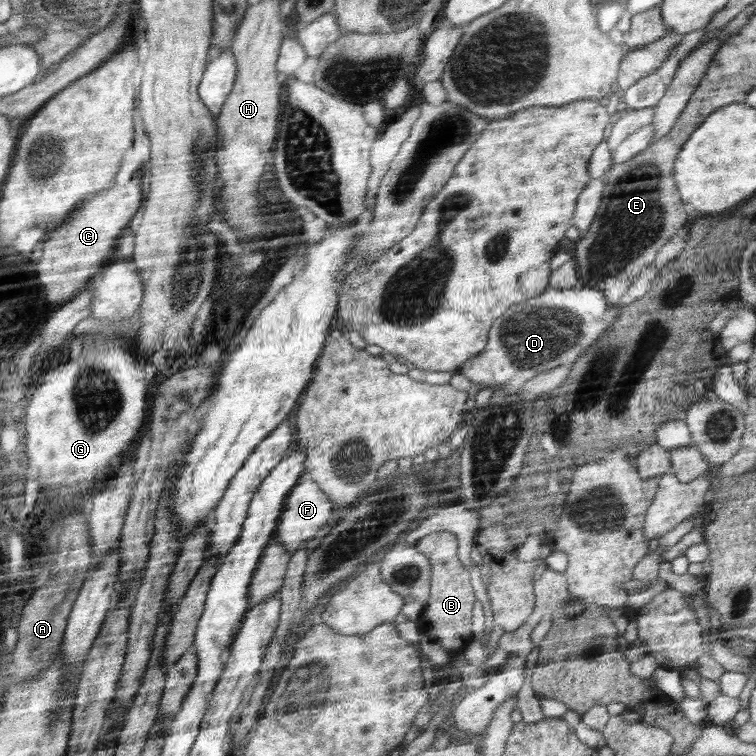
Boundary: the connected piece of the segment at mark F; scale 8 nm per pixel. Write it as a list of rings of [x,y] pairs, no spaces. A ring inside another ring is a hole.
[[[301,479],[288,494],[286,498],[285,509],[280,515],[277,532],[274,536],[276,540],[280,540],[280,544],[284,548],[288,548],[288,552],[294,554],[300,547],[306,544],[306,540],[314,538],[320,530],[324,530],[324,526],[330,520],[332,514],[332,502],[328,500],[327,493],[325,493],[316,481],[310,479]]]

